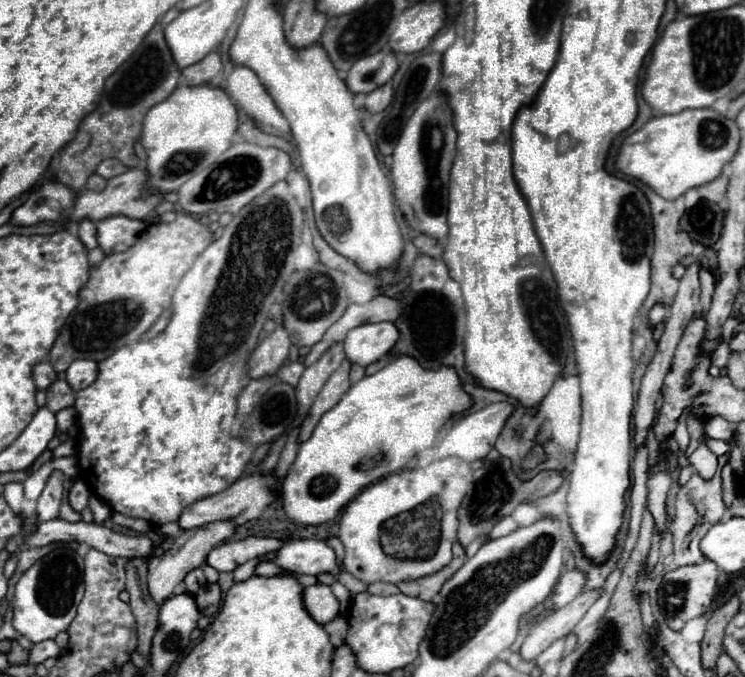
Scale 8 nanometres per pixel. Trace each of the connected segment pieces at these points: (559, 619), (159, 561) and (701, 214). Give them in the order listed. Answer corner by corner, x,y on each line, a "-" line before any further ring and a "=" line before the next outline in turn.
589,589
583,591
581,595
577,595
567,607
561,607
557,611
553,611
549,617
545,617
527,637
523,647
521,647
521,655
523,659
537,659
541,651
545,651
553,641
565,637
567,633
573,631
573,627
581,621
581,617
587,613
587,609
601,597
601,591
597,589
=
215,521
215,523
209,523
205,527
197,527
197,529
187,529
181,537
177,537
173,541
173,547
169,551
165,551
161,557
155,557
155,555
149,555
145,557
145,563
147,563
147,585
149,585
149,593
153,597
153,601
157,605
161,605
167,597
173,595
173,591
183,583
185,575
197,567
201,567
201,563
205,561
205,555
217,547
221,541
229,539
235,531
235,523
231,521
=
701,201
683,215
683,231
687,231
695,241
713,247
719,239
723,219
725,211
719,209
717,203

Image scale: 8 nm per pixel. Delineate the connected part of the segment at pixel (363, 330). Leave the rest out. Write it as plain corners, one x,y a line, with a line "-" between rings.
391,321
367,323
365,327
355,327
345,337
345,353
351,363
371,365
385,353
393,349
399,339
399,329

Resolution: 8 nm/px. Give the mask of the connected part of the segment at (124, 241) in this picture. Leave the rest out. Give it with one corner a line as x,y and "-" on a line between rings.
113,215
113,217
101,219
101,221
97,221
99,247
107,255
125,251
131,243
135,243
135,239
139,237
139,233
145,227
147,227
145,221
131,219
131,217
125,217
125,215

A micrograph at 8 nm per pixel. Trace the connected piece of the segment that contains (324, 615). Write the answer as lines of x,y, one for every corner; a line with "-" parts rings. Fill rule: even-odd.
317,583
313,587
305,587
303,603
305,603
305,609
309,611
309,615
319,625
333,621
339,615
339,601
335,599
335,595
331,593
331,589
327,585

